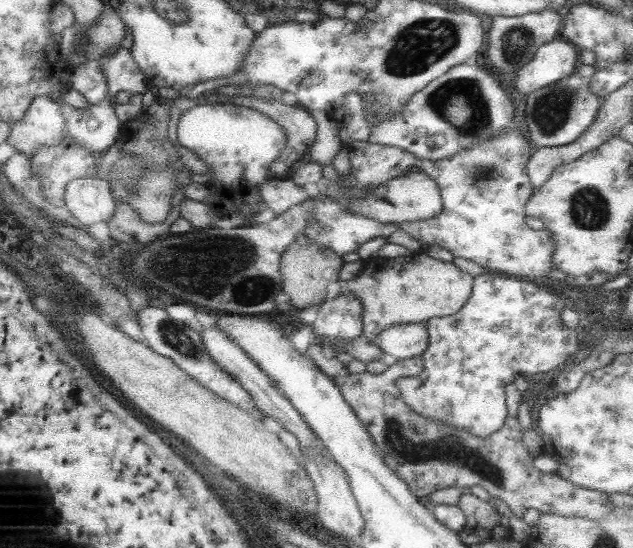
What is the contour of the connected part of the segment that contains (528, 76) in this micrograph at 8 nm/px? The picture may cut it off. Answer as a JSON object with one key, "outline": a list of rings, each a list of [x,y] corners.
{"outline":[[[552,39],[540,45],[532,58],[512,77],[516,79],[516,91],[526,95],[568,77],[576,67],[578,56],[579,51],[564,39]]]}

